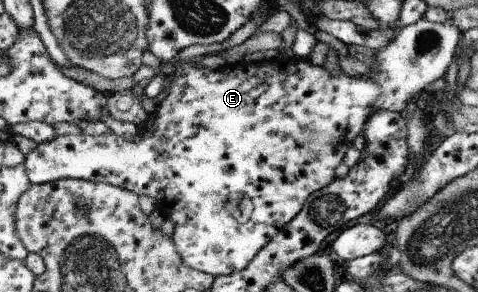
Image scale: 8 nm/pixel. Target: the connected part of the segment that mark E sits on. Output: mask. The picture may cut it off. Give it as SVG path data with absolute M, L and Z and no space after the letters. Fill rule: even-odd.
M424 18L420 19L417 23L414 23L410 26L402 26L402 29L400 29L400 33L396 35L396 37L384 48L381 50L376 51L376 55L374 55L374 65L370 67L372 69L372 74L368 77L360 77L359 79L355 79L354 77L346 76L346 74L342 73L341 75L338 75L337 77L331 76L324 67L319 67L318 65L314 65L311 63L308 58L307 59L296 59L294 57L290 56L284 56L283 54L278 55L276 59L259 59L258 61L254 61L253 63L249 63L246 61L236 61L236 63L232 63L231 65L227 65L222 69L206 69L206 67L196 67L195 61L190 61L190 63L180 63L178 65L177 70L175 71L175 74L172 75L171 78L169 78L169 92L168 95L161 101L159 104L159 108L157 109L157 117L153 120L151 119L151 116L148 116L147 119L142 121L138 125L138 135L133 140L127 140L123 137L117 136L114 132L110 134L104 134L101 136L91 136L86 134L76 134L76 135L59 135L56 136L52 141L44 142L41 144L38 144L28 155L26 155L26 159L24 159L24 167L26 167L26 175L28 175L28 180L31 181L32 184L40 184L43 183L50 183L58 181L59 179L66 179L66 178L78 178L83 180L88 180L91 182L104 182L105 184L110 184L119 188L127 189L128 191L134 192L138 195L148 195L148 197L154 197L154 199L157 199L157 206L158 208L161 208L163 210L164 216L170 218L173 221L173 224L175 225L173 229L173 234L171 235L173 237L173 242L175 243L176 249L178 250L178 253L180 254L180 257L182 258L182 261L184 262L185 266L191 267L194 270L198 270L210 275L216 276L223 276L223 275L230 275L232 272L243 270L248 263L250 263L250 260L269 242L269 239L272 239L277 232L279 232L284 226L287 225L289 221L292 221L294 217L296 217L296 214L302 209L302 206L304 205L304 202L307 201L308 197L312 195L315 191L318 191L319 189L322 189L325 185L328 185L334 178L334 169L340 165L340 162L343 161L344 154L347 153L347 149L352 146L352 142L358 135L361 135L363 133L363 129L365 126L365 123L367 122L367 119L369 118L369 115L374 110L390 110L391 112L401 112L408 109L408 107L413 104L417 100L421 100L424 95L432 90L432 82L436 81L439 77L445 78L446 70L452 63L452 59L455 58L455 56L458 54L458 49L461 45L461 35L462 32L454 23L452 23L452 19L448 18L446 21L442 21L442 23L436 23L436 22L430 22L425 20ZM230 193L242 193L242 195L246 195L246 197L250 197L250 201L256 201L256 205L254 205L254 209L252 209L252 215L250 215L250 219L248 219L248 225L244 223L238 223L232 215L228 215L226 211L224 211L224 203L228 201L228 195Z

